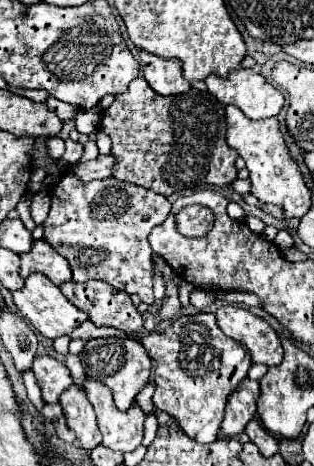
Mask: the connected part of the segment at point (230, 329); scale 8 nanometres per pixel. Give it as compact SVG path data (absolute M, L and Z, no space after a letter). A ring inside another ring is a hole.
M234 304L218 308L216 318L228 338L246 346L252 362L266 366L278 366L282 362L284 350L280 338L266 320Z

